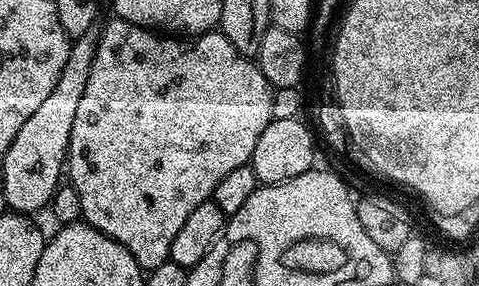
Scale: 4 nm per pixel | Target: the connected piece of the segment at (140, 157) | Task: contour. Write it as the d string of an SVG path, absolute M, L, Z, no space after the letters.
M113 18L113 19L110 19L110 21L111 21L111 22L110 22L110 24L109 24L109 25L108 25L108 24L107 24L107 23L106 23L106 24L105 24L105 25L104 25L104 27L102 27L102 29L101 29L101 37L100 37L100 38L99 38L99 42L98 42L98 43L97 43L97 49L96 49L96 50L95 50L95 58L94 58L94 59L93 59L93 61L92 61L92 62L91 62L91 78L87 78L87 90L83 90L83 98L79 98L79 110L75 110L75 123L74 123L74 124L73 124L73 125L72 125L72 126L71 126L71 138L70 138L70 139L69 139L69 154L68 154L68 157L67 157L67 180L68 180L68 183L70 183L70 184L72 184L72 185L73 185L73 189L74 189L74 190L75 190L75 194L79 194L79 206L80 206L80 207L81 207L81 220L82 220L82 221L84 221L84 223L87 223L87 224L89 224L89 225L90 225L90 226L92 226L92 227L93 227L93 228L94 228L94 229L95 229L95 230L99 230L99 231L100 231L100 232L102 232L102 233L103 233L103 234L107 234L107 238L111 238L111 239L112 239L112 240L114 240L114 241L115 241L115 242L119 242L119 243L120 243L120 244L122 244L122 246L123 246L123 247L124 247L124 248L125 248L125 249L126 249L126 250L128 250L128 252L129 252L129 253L130 253L130 254L131 254L131 258L135 258L135 262L136 262L136 263L137 263L137 264L138 264L138 266L140 266L140 267L141 267L141 269L142 269L142 270L148 270L148 269L150 269L150 268L154 268L154 267L155 267L155 266L163 266L163 262L167 262L167 261L168 261L168 260L169 260L169 255L170 255L170 254L171 254L171 242L175 242L175 234L179 234L179 229L181 229L181 227L182 227L182 226L183 226L183 222L187 222L187 218L188 218L188 216L189 216L189 215L191 215L191 214L192 214L192 212L194 212L194 211L195 211L195 209L196 209L196 208L197 208L197 207L198 207L198 206L203 206L203 202L207 202L207 201L208 201L208 200L210 200L210 199L211 199L211 197L212 197L212 195L213 195L213 191L214 191L214 190L215 190L215 186L219 186L219 182L223 182L223 178L227 178L227 174L231 174L231 170L239 170L239 166L243 166L243 165L244 165L244 164L249 164L249 163L250 163L250 161L252 161L252 159L253 159L253 151L254 151L254 150L255 150L255 142L259 142L259 134L263 134L263 130L267 130L267 126L268 126L268 125L269 125L269 123L270 123L270 122L271 122L271 121L273 121L273 120L274 120L274 118L273 118L273 114L272 114L272 102L273 102L273 93L274 93L274 89L273 89L273 88L272 88L272 87L271 87L271 85L270 85L270 84L269 84L269 83L268 83L268 82L267 82L267 78L266 78L266 77L265 77L265 76L264 76L264 75L263 75L263 74L262 74L262 72L261 72L261 70L260 70L260 68L258 68L258 67L257 67L257 65L256 65L256 63L254 63L254 61L253 61L253 60L252 60L252 59L250 59L250 57L247 57L247 56L244 56L244 54L243 54L243 53L241 53L241 52L240 52L240 51L239 51L239 50L235 50L235 46L231 46L231 42L230 42L230 41L229 41L229 39L228 39L228 38L226 38L226 37L225 37L225 35L224 35L224 34L222 34L222 33L221 33L221 31L219 31L219 30L214 30L214 31L211 31L211 32L203 32L203 33L200 33L200 35L198 35L198 36L197 36L197 37L196 37L196 38L170 38L170 37L169 37L169 36L168 36L168 35L165 35L165 34L158 34L158 33L157 33L157 32L156 32L156 31L153 31L153 30L150 30L150 29L148 29L148 28L140 28L140 26L138 26L138 25L137 25L137 24L132 24L132 23L131 23L131 21L130 21L130 20L118 20L118 19L116 19L116 18Z

